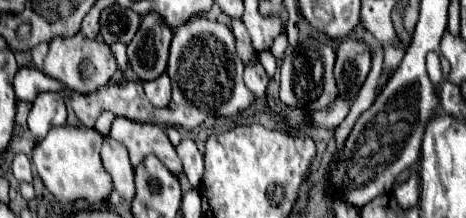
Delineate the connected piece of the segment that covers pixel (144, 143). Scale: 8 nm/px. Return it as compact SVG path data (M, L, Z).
M115 118L109 136L113 140L121 142L129 150L133 166L139 166L143 162L143 158L147 158L149 154L155 154L167 166L167 170L171 170L173 174L183 172L175 146L169 142L165 130L155 124L151 124L151 126L135 124L131 120Z

